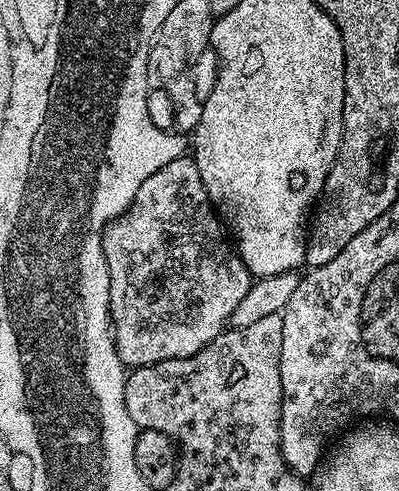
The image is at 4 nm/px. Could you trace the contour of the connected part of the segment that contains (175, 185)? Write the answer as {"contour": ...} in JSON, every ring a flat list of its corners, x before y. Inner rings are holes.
{"contour":[[191,157,169,161,169,165,157,169,141,183,128,211,107,224,103,252,109,265,111,330,115,332,115,348,124,367,134,369,157,361,193,357,193,353,223,334,233,309,241,305,253,282,251,271,226,238,224,224,211,205,201,173]]}

